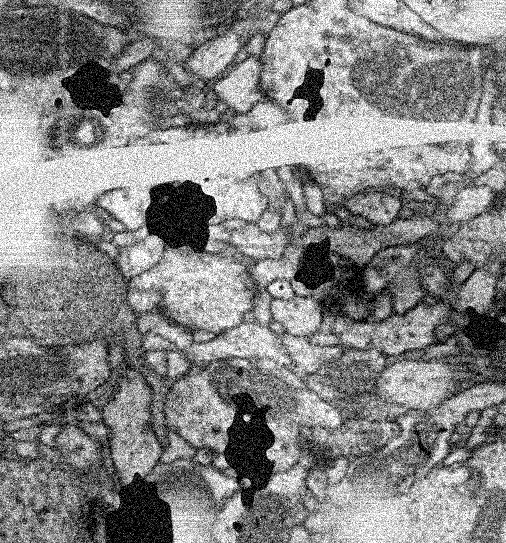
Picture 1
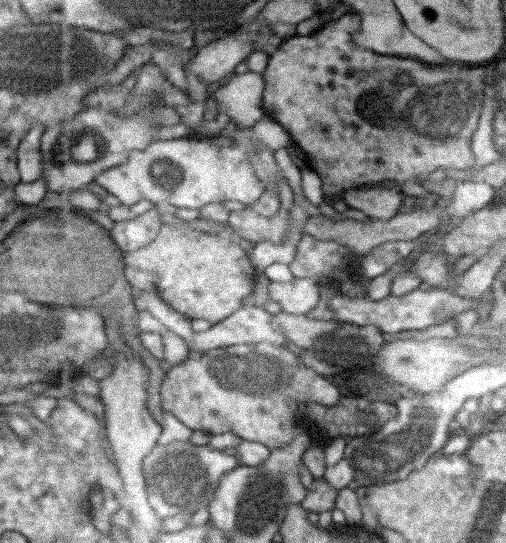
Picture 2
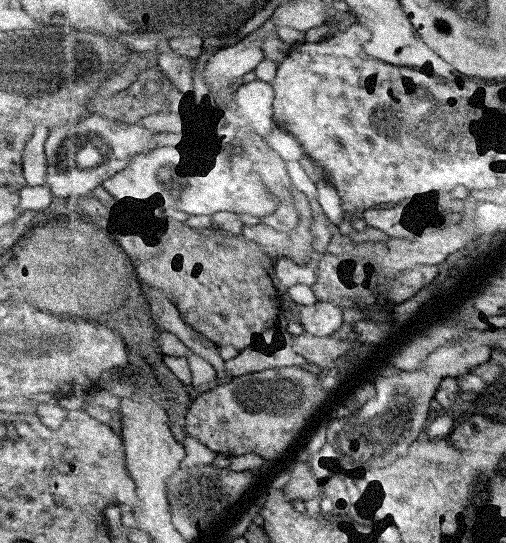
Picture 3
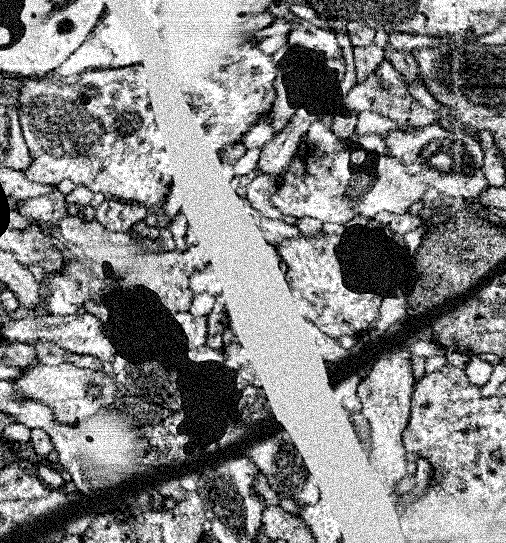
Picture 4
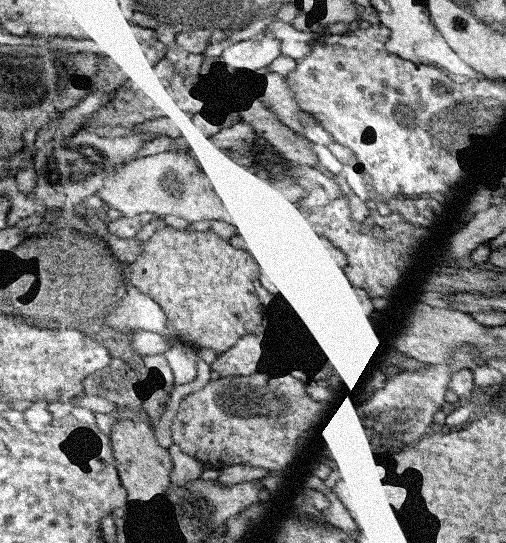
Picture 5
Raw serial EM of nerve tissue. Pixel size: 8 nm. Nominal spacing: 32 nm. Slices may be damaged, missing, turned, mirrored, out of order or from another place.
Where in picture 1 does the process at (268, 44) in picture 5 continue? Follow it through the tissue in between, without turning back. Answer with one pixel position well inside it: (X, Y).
(217, 56)

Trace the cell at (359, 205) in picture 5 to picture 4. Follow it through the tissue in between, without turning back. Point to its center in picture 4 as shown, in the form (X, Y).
(179, 227)

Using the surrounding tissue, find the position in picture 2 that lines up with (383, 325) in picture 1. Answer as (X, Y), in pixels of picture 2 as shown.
(380, 304)

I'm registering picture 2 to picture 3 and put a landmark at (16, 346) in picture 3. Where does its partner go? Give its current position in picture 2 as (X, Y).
(6, 337)

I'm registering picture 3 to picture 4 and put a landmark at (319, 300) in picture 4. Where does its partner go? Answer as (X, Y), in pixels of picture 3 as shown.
(245, 309)

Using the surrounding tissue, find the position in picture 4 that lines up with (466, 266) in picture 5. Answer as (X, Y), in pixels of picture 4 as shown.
(23, 312)

